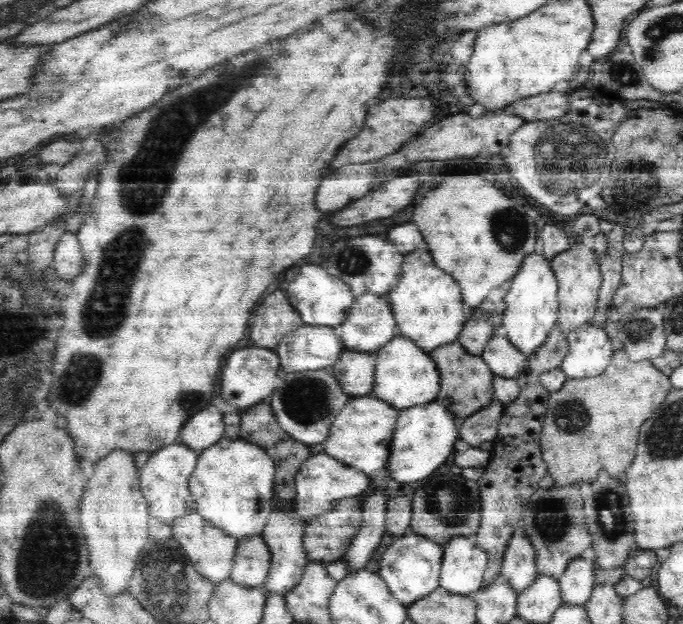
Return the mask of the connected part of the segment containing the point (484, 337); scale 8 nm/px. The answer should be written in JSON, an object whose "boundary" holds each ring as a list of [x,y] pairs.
{"boundary":[[[488,317],[468,319],[456,340],[470,354],[480,356],[486,348],[487,342],[492,338],[495,328],[495,322],[489,322]]]}

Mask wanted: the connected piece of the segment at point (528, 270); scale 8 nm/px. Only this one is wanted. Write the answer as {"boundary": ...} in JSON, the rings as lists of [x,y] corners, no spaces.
{"boundary":[[[532,253],[524,258],[517,273],[508,281],[505,292],[505,312],[501,323],[505,326],[508,341],[528,358],[557,324],[559,312],[558,281],[550,261],[542,254]]]}

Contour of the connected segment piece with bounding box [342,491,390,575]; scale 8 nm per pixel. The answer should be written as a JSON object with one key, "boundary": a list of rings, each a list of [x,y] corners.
{"boundary":[[[381,491],[374,492],[363,499],[363,520],[359,531],[353,537],[348,551],[342,558],[348,566],[348,575],[367,564],[385,535],[387,522],[387,503],[390,498]]]}

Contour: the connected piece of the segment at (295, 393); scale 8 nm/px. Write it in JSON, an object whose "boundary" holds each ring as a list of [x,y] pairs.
{"boundary":[[[312,370],[312,374],[288,374],[271,397],[270,407],[280,427],[292,438],[311,446],[321,443],[328,436],[336,415],[352,396],[344,393],[332,373],[328,374],[326,370]]]}

